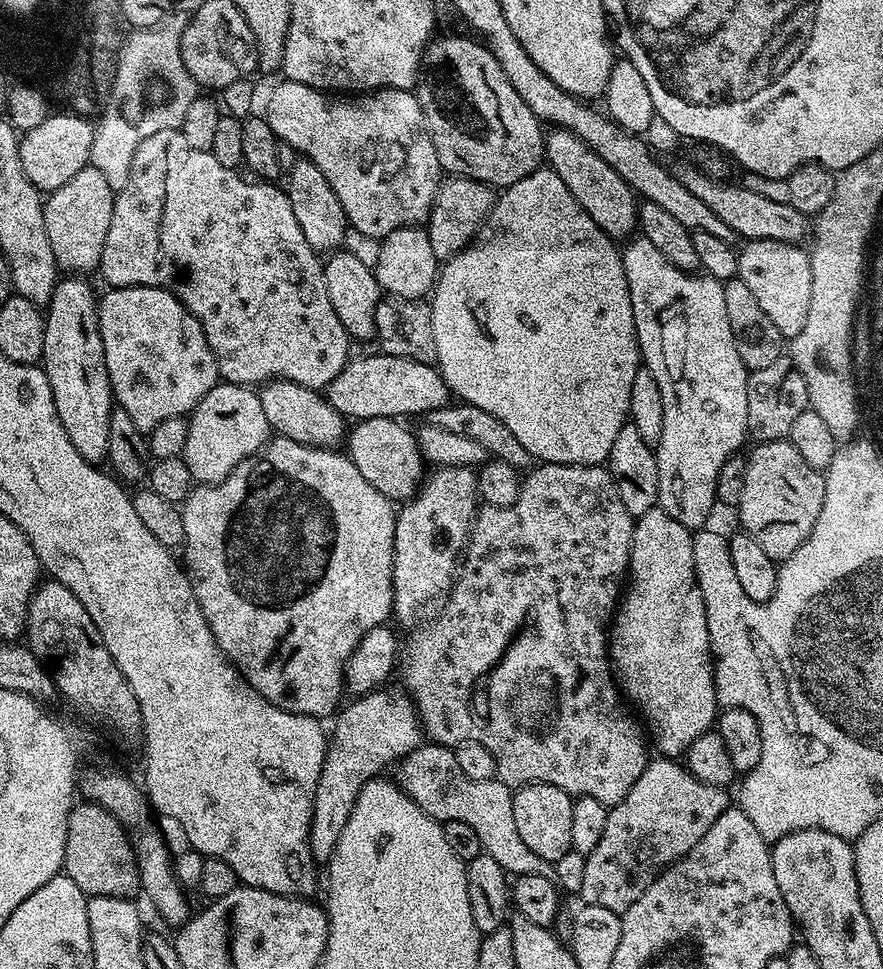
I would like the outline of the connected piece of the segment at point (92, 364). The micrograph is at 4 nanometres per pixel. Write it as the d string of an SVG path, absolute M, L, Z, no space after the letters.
M76 274L57 279L54 294L46 306L42 367L50 382L50 390L54 394L54 406L62 422L62 430L66 430L66 438L74 442L74 450L78 450L82 458L100 462L108 454L106 437L110 431L110 414L114 407L114 397L106 370L106 354L102 350L102 334L98 326L98 314L96 313L98 296L97 293L92 293L91 286L84 280L87 279Z

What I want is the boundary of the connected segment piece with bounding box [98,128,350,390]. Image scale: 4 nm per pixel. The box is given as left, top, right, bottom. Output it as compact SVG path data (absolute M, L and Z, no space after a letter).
M180 128L158 130L158 134L150 134L134 150L134 158L130 166L130 174L126 178L126 186L115 193L112 201L112 217L110 230L106 230L106 246L102 250L102 258L98 269L104 275L105 285L113 288L167 288L184 303L186 310L198 318L202 330L206 334L206 342L216 359L220 371L220 380L229 384L260 386L269 380L286 379L298 382L298 386L327 389L328 383L338 375L350 359L348 331L338 322L338 314L334 314L334 306L330 306L330 294L326 294L326 278L321 257L306 242L302 234L302 226L298 226L298 218L294 218L294 210L290 210L290 198L283 187L275 188L272 182L256 182L251 184L243 180L237 169L222 166L218 158L207 147L195 148Z

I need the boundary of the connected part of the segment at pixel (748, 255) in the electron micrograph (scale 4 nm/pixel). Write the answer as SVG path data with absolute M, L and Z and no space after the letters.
M749 240L743 246L745 248L741 247L738 252L738 279L746 282L746 287L754 293L754 299L762 305L762 311L770 317L774 326L778 326L785 338L796 336L802 326L806 326L806 314L810 314L810 290L814 282L810 275L809 253L799 244L787 244L777 240Z

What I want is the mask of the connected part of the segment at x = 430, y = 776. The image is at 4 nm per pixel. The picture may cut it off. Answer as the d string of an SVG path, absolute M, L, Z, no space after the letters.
M431 742L421 743L419 748L399 761L396 770L395 783L431 820L466 822L466 826L471 826L478 834L481 849L494 858L494 862L498 862L505 872L513 877L522 874L553 875L553 865L538 858L538 854L534 854L534 850L530 850L530 846L526 846L518 834L518 826L514 823L513 789L508 785L498 779L474 782L474 778L466 778L458 767L455 751Z

